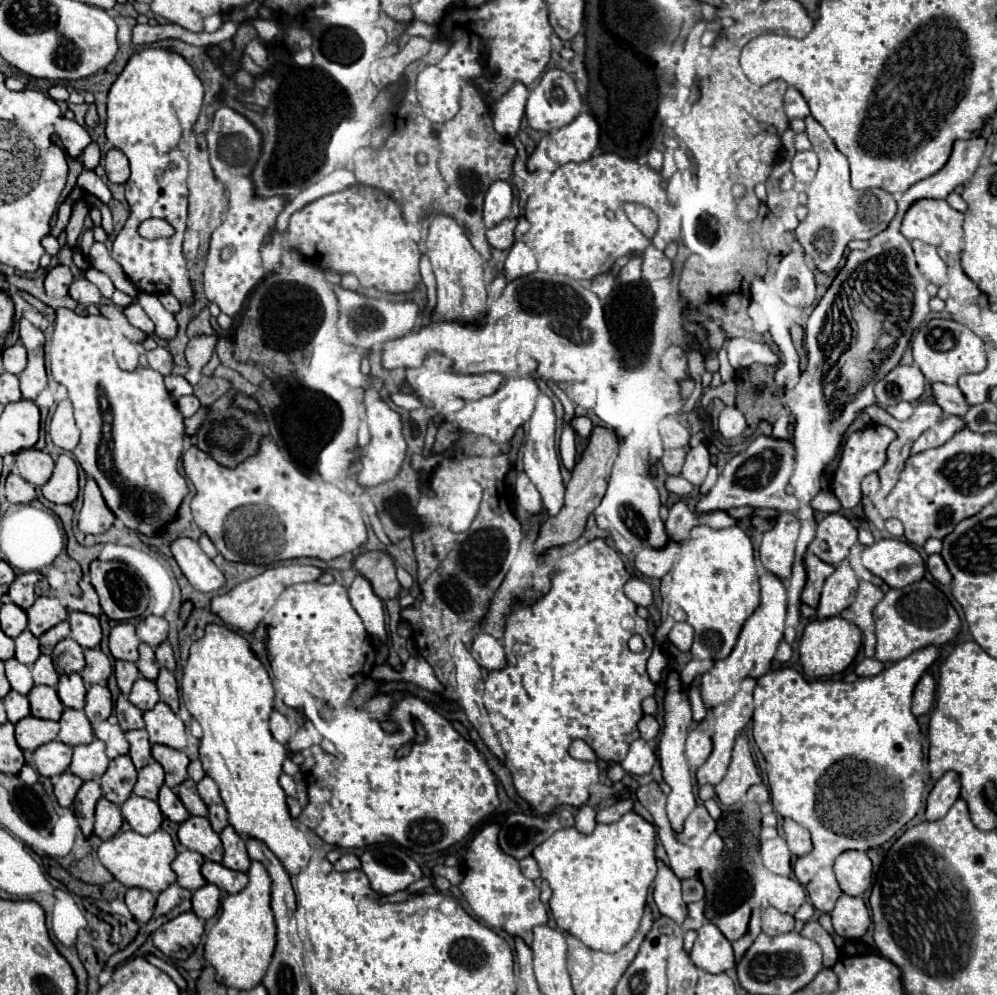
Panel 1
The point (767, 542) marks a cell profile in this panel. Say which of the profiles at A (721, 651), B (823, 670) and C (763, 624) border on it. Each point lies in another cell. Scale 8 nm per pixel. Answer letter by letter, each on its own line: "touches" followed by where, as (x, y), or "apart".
A: touches (755, 556)
B: apart
C: touches (772, 573)

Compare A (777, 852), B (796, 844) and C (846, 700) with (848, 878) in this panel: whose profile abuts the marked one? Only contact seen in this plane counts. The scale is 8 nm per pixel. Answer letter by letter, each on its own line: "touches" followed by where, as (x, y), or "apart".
A: apart
B: apart
C: touches (835, 860)

